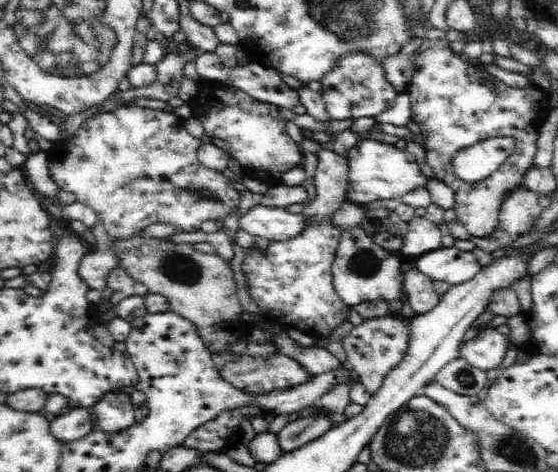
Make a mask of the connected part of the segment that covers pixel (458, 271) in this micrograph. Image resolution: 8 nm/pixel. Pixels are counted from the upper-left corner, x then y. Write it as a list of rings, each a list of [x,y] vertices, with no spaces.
[[[442,247],[420,255],[414,268],[431,281],[441,281],[457,285],[469,281],[481,271],[476,257],[471,252],[463,252],[457,247]]]

